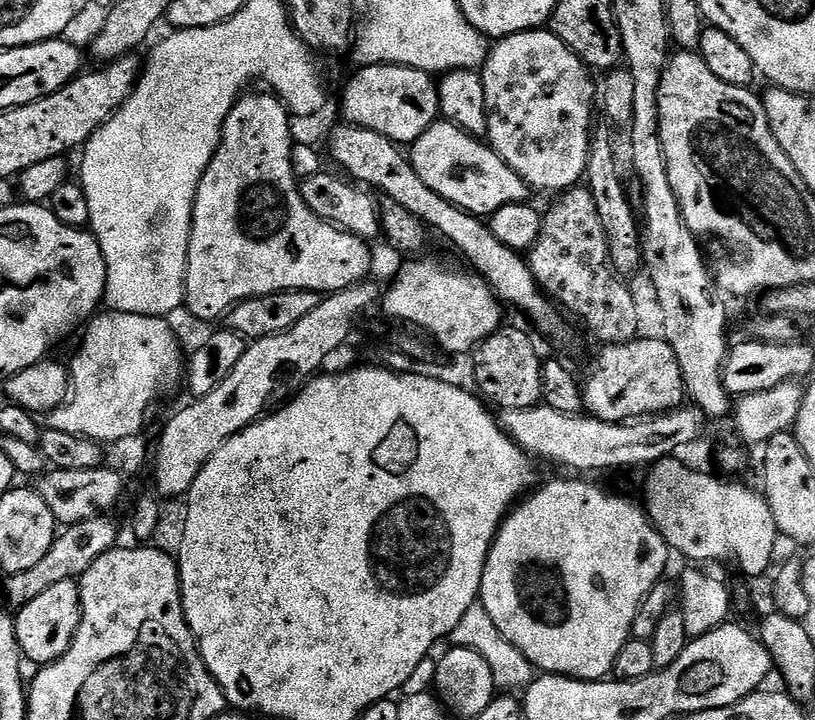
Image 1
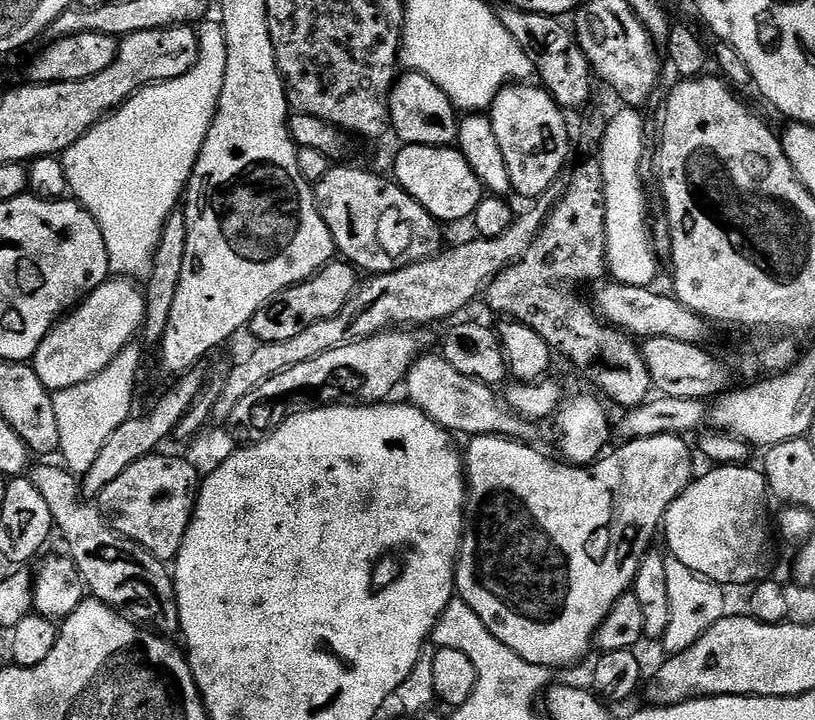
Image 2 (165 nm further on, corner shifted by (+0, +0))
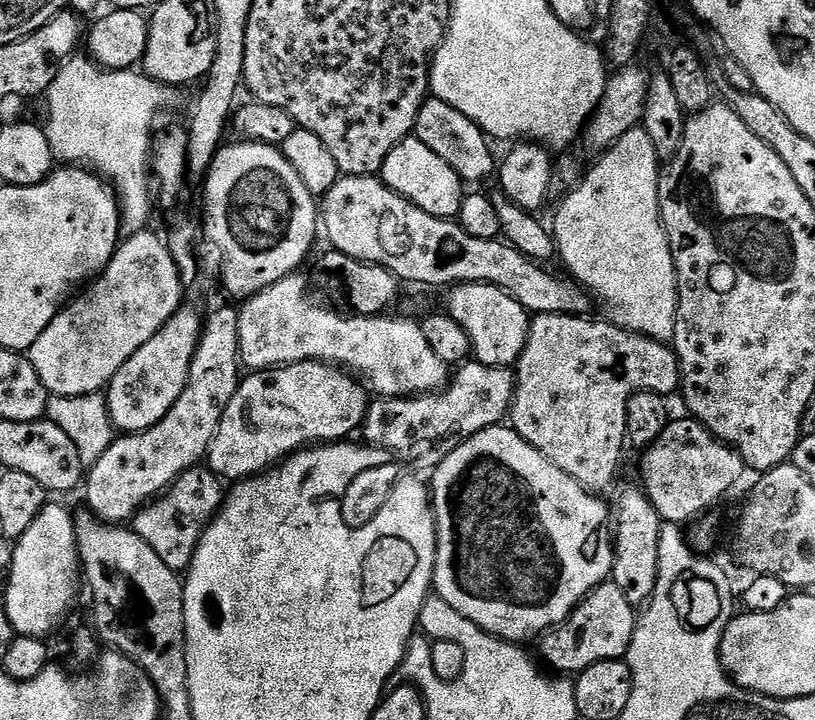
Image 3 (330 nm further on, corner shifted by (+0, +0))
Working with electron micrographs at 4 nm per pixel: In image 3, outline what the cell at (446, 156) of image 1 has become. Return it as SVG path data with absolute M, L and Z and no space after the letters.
M409 138L394 146L394 150L390 150L390 154L384 159L382 179L391 192L398 193L414 206L426 210L426 214L445 218L456 218L460 215L460 207L466 195L465 181L421 140Z

